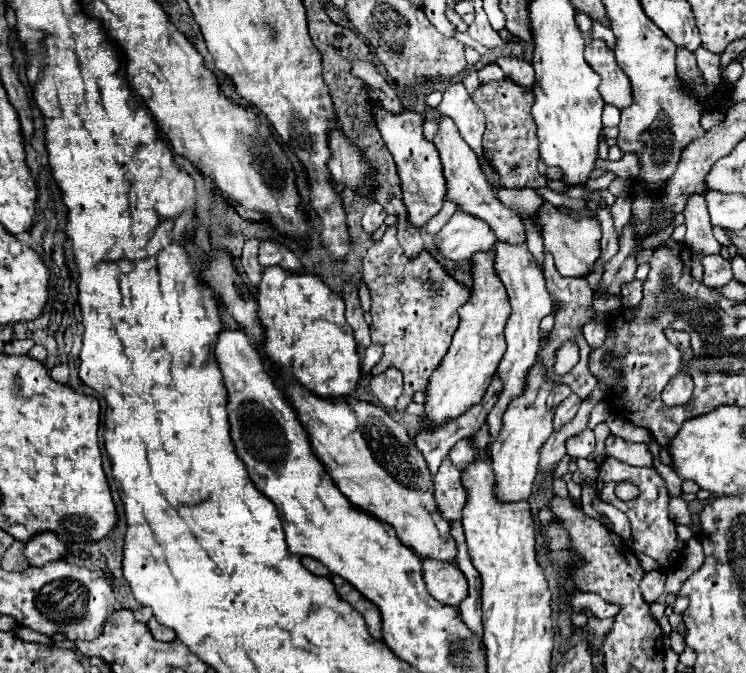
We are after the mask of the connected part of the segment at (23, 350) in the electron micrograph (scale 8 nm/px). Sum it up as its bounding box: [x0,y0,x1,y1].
[4,340,34,356]

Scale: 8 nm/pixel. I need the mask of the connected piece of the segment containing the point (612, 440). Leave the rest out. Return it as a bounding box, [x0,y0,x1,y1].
[606,436,654,468]

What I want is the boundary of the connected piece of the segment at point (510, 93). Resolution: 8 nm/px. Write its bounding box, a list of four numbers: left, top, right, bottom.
[472,78,546,188]

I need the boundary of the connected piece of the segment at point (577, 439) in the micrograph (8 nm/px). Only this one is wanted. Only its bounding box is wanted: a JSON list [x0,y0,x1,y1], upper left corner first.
[566,428,594,458]

